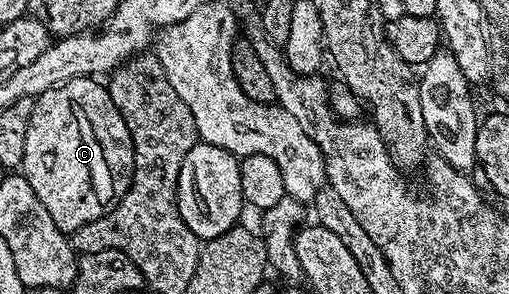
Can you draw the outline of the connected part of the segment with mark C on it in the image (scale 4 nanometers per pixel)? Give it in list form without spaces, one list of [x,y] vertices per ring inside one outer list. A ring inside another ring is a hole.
[[[79,75],[52,86],[36,98],[28,119],[20,172],[32,183],[36,199],[40,199],[48,215],[52,215],[52,223],[67,235],[110,212],[128,191],[133,175],[134,148],[130,132],[109,88],[100,81],[90,75]]]

